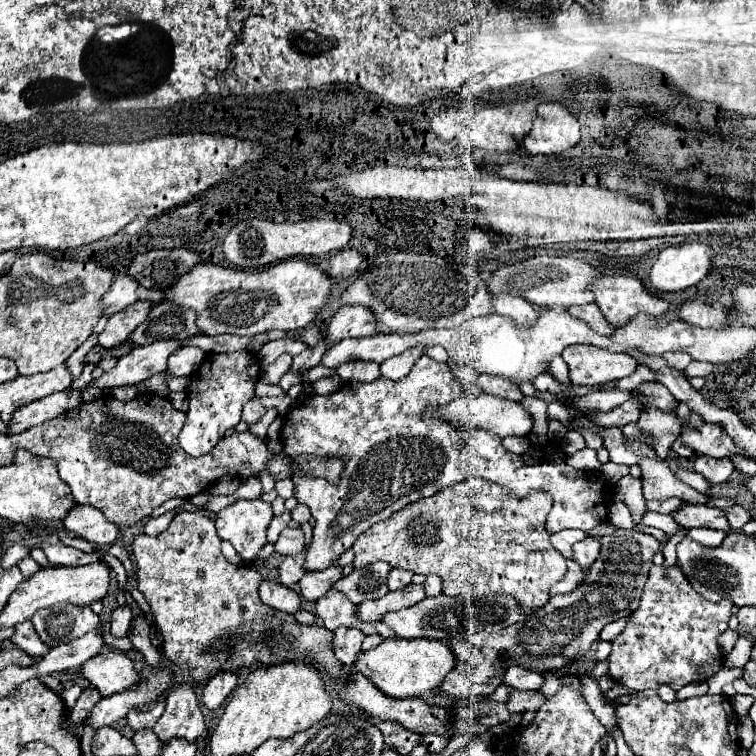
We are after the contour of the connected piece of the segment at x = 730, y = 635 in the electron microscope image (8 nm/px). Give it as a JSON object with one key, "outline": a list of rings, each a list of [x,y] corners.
{"outline":[[[727,629],[727,631],[719,637],[719,647],[723,649],[723,653],[731,653],[731,651],[733,651],[733,647],[735,647],[735,643],[737,643],[737,637],[739,637],[739,633],[737,633],[737,631],[731,631],[731,629]]]}

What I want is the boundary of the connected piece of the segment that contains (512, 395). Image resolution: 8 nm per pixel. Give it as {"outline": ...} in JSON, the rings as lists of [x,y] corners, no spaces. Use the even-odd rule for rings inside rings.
{"outline":[[[479,375],[479,387],[489,393],[497,395],[503,399],[513,399],[513,401],[523,401],[525,395],[521,393],[519,385],[505,379],[505,377],[495,377],[495,375]]]}

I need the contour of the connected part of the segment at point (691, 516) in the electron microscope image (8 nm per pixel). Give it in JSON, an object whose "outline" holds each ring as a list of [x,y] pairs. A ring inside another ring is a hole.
{"outline":[[[687,503],[685,507],[677,509],[671,515],[673,515],[675,523],[683,529],[705,527],[705,529],[721,529],[725,533],[731,531],[731,527],[725,519],[725,511],[709,507],[709,505],[691,505],[691,503]]]}

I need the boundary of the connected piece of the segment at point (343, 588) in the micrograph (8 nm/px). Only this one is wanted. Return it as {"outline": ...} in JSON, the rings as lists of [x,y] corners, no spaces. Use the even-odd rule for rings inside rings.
{"outline":[[[373,563],[365,569],[355,569],[351,575],[339,579],[333,589],[345,593],[345,597],[359,605],[367,599],[377,599],[383,597],[389,589],[387,589],[387,573],[389,573],[389,565],[387,563]]]}

